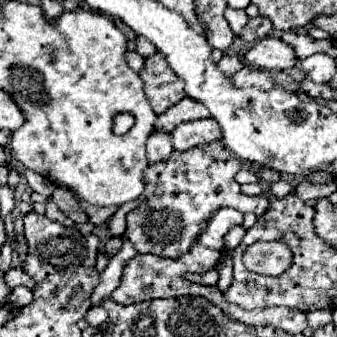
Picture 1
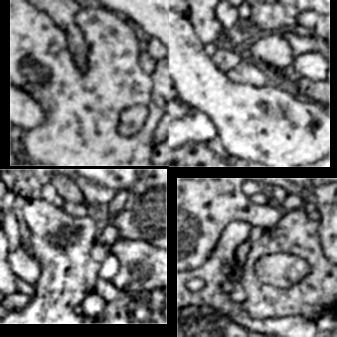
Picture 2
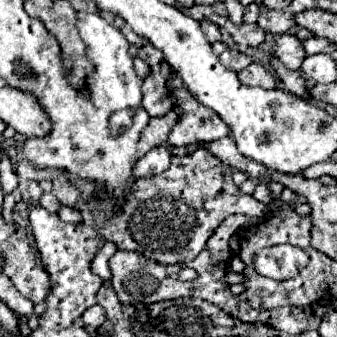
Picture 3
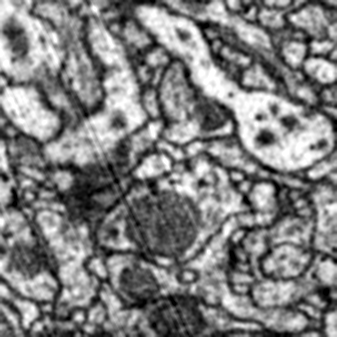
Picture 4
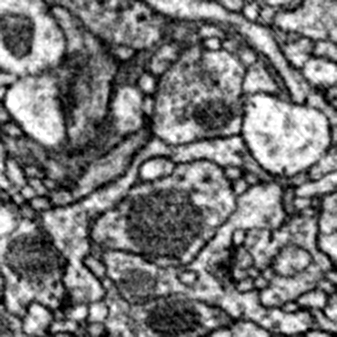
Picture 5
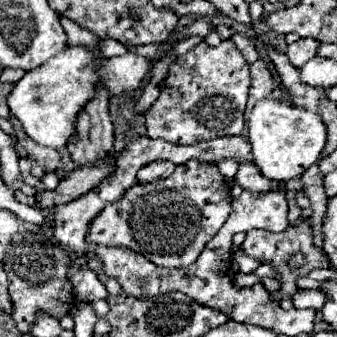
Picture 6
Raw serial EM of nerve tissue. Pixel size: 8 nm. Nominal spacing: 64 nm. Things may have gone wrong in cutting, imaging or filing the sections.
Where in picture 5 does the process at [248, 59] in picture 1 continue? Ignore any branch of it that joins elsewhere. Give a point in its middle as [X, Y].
[299, 52]

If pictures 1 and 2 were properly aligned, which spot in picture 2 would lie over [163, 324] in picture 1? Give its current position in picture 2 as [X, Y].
[161, 311]

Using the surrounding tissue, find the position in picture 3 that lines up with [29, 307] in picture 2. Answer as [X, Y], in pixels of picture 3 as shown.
[31, 320]

